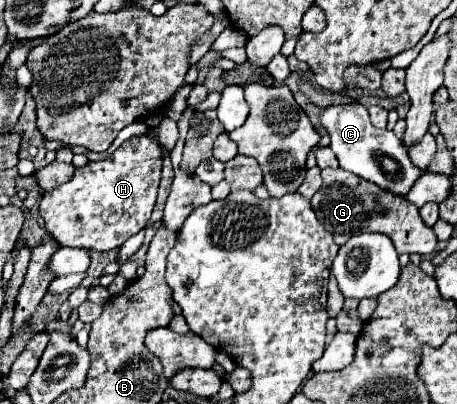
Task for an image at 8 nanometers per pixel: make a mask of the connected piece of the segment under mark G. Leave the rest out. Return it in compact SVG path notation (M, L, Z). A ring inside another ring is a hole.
M342 168L322 170L322 188L312 196L312 210L316 212L324 228L334 236L334 242L338 246L342 246L346 238L350 238L356 232L386 234L394 242L398 254L416 252L424 256L424 254L436 252L436 246L438 246L438 238L434 230L422 222L416 206L412 206L406 198L392 194L388 190L382 190L380 186L356 174L348 174Z

